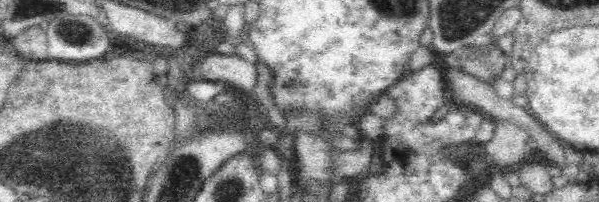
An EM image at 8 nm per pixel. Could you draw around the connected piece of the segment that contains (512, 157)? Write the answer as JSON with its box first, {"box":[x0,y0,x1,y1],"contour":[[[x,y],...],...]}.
{"box":[483,119,529,166],"contour":[[[493,119],[493,136],[483,144],[483,149],[492,156],[495,165],[517,166],[529,150],[528,132],[507,119]]]}

